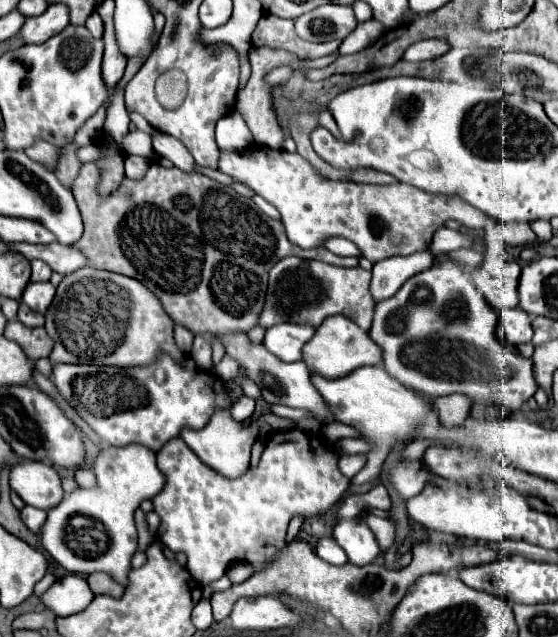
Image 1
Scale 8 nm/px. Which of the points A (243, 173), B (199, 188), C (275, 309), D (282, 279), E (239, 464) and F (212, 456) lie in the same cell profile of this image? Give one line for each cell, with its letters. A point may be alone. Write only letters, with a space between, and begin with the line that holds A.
A
B
C D
E F

